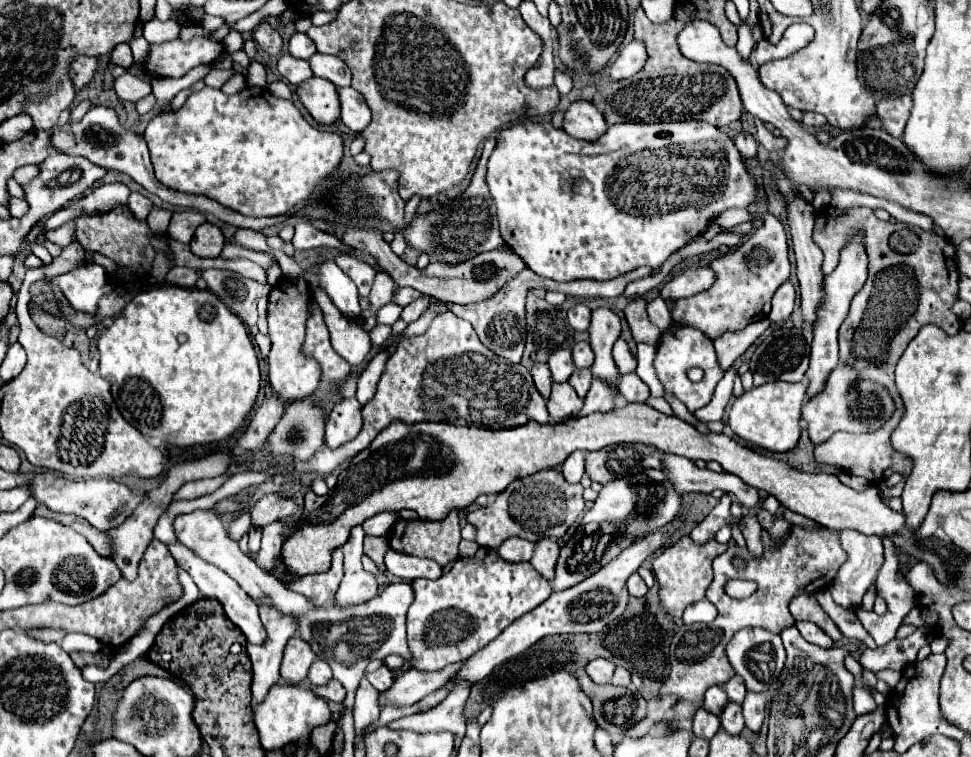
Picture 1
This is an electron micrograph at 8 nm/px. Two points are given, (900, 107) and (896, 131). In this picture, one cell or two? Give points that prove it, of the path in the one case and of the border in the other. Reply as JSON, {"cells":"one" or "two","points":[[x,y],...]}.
{"cells":"one","points":[[900,126]]}

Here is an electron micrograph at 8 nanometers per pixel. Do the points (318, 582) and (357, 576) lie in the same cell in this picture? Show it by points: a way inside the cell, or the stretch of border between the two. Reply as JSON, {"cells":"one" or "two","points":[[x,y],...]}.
{"cells":"two","points":[[333,603],[334,594],[337,592],[339,583],[341,583],[342,574],[344,573],[344,565],[342,564],[343,555],[341,548]]}

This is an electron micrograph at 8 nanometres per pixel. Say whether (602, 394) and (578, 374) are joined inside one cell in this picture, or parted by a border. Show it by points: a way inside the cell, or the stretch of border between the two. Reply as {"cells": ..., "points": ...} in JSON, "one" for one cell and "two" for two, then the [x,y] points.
{"cells":"two","points":[[584,400],[584,398],[587,396],[587,393],[589,392],[594,377]]}

